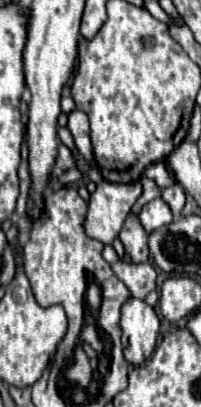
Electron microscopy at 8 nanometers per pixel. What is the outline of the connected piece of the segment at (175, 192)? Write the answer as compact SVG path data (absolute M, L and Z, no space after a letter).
M175 184L175 186L171 186L171 188L165 188L165 190L161 192L161 198L169 204L173 216L179 216L179 214L181 214L183 204L185 204L185 192L183 192L183 188L181 188L179 184Z

